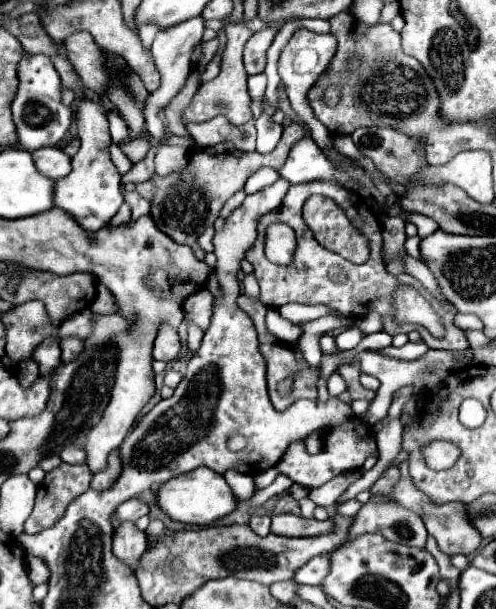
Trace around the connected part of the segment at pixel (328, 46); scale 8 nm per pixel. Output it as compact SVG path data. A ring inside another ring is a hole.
M300 30L296 32L290 42L284 46L284 50L280 52L280 58L278 58L278 74L282 78L282 82L286 84L286 92L288 92L288 98L290 98L290 104L294 108L294 112L300 116L300 120L310 128L310 134L312 134L312 140L322 148L322 152L336 160L336 162L348 162L356 168L360 168L360 164L344 158L342 154L338 154L334 150L334 136L314 118L312 114L312 108L308 106L308 100L306 100L306 92L312 88L312 84L318 80L318 76L328 68L330 60L334 58L336 54L336 36L334 34L314 34L314 32L308 32L308 30Z

